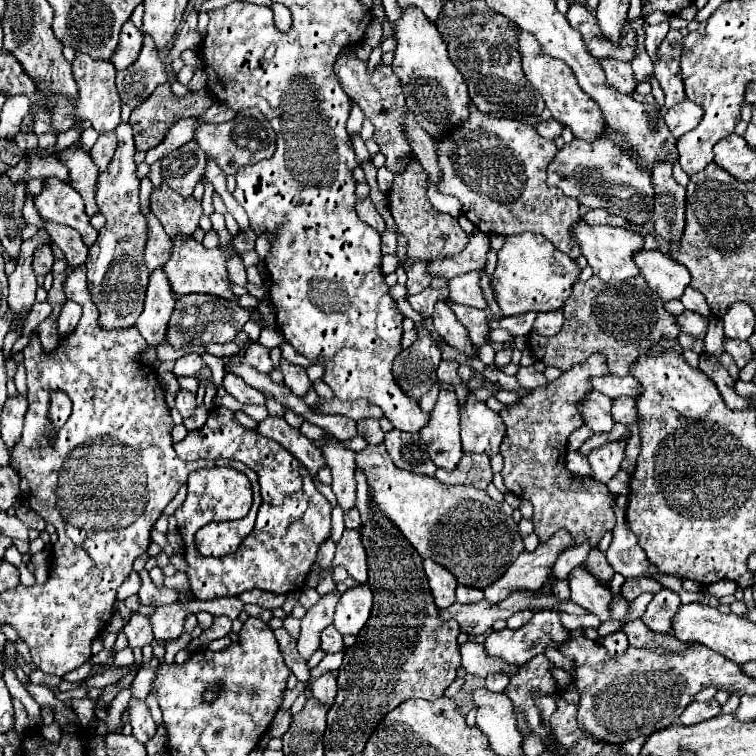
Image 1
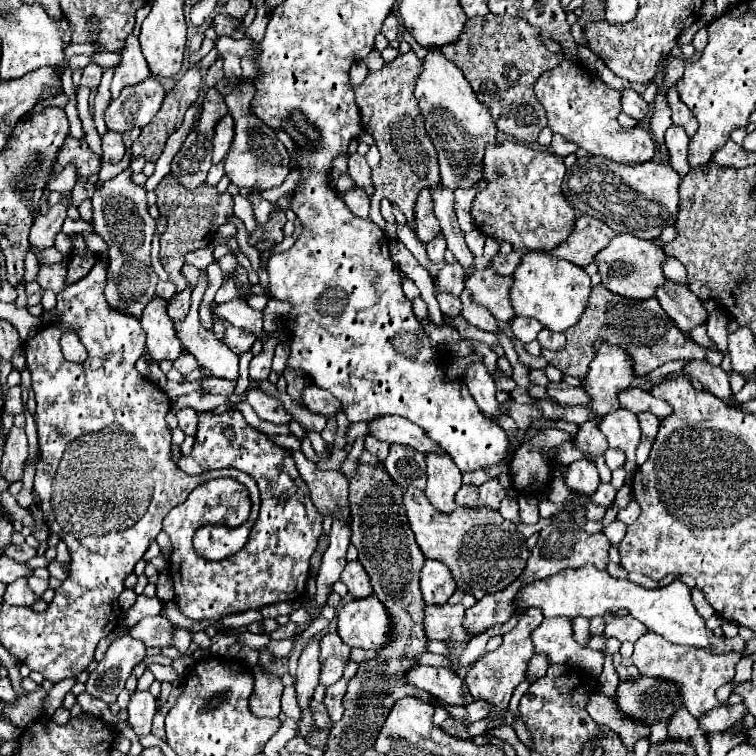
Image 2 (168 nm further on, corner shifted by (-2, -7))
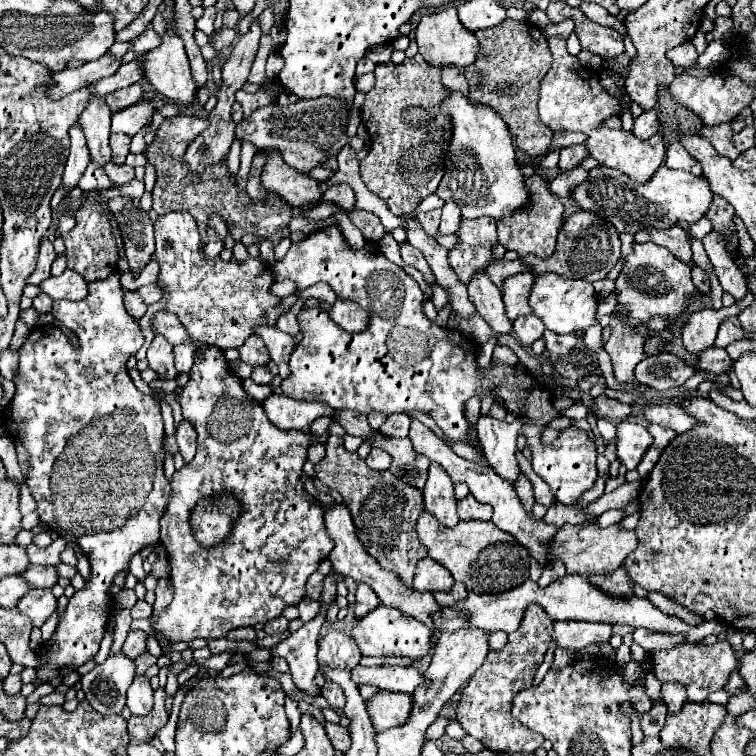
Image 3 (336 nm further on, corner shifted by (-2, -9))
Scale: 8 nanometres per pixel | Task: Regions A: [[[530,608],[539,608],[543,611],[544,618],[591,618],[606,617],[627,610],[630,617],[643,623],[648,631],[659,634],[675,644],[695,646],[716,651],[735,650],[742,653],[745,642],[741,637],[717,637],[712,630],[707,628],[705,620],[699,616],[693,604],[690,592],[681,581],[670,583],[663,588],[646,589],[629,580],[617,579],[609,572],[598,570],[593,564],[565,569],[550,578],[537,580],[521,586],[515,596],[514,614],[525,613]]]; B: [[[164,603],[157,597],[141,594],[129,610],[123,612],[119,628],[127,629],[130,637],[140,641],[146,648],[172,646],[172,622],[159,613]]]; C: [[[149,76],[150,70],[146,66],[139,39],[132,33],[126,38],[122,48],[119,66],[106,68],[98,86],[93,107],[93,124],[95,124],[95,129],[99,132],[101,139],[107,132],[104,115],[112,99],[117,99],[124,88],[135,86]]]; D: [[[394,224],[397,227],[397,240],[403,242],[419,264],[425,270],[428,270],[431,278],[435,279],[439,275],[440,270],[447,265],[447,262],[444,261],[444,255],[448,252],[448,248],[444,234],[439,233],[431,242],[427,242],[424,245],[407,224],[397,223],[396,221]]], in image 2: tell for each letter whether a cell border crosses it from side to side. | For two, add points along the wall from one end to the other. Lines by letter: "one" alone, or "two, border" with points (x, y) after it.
A: one
B: two, border (158, 615), (145, 616), (127, 630)
C: two, border (116, 67), (109, 85), (109, 92), (112, 98)
D: two, border (424, 245), (426, 254), (431, 261), (443, 260)

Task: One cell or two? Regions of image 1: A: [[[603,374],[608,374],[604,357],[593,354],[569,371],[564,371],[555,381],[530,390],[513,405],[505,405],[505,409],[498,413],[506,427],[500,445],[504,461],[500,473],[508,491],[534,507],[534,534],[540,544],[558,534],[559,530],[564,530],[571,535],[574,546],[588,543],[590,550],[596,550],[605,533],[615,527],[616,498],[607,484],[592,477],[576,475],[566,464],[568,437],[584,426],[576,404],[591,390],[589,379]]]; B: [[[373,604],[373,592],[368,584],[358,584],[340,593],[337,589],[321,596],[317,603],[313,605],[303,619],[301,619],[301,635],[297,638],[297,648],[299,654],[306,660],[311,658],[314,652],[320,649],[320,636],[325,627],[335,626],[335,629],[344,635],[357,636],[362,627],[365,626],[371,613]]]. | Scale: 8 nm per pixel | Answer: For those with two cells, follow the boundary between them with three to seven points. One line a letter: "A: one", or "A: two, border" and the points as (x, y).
A: one
B: two, border (342, 593), (333, 609), (332, 624)

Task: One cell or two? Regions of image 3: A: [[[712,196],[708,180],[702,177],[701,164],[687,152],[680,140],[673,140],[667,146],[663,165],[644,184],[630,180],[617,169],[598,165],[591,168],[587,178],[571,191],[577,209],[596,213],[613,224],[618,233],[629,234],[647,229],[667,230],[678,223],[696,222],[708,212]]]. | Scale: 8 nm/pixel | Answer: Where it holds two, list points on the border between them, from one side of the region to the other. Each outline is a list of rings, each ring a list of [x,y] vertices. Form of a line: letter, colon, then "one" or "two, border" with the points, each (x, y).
A: two, border (663, 164), (682, 169), (701, 176)

